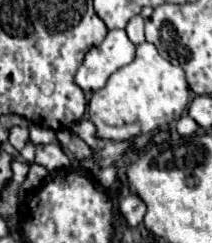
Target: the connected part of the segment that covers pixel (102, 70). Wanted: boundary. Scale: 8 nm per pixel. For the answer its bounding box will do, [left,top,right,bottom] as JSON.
[75,30,135,92]

